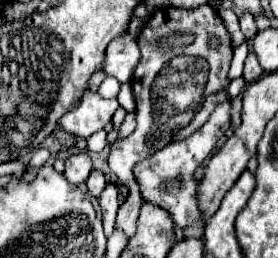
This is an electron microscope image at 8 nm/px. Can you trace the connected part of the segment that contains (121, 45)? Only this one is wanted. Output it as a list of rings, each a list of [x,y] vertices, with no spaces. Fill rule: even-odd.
[[[132,35],[114,39],[106,49],[104,71],[110,77],[116,77],[120,83],[126,83],[126,81],[130,81],[132,71],[138,65],[138,57],[140,57],[140,49]]]

